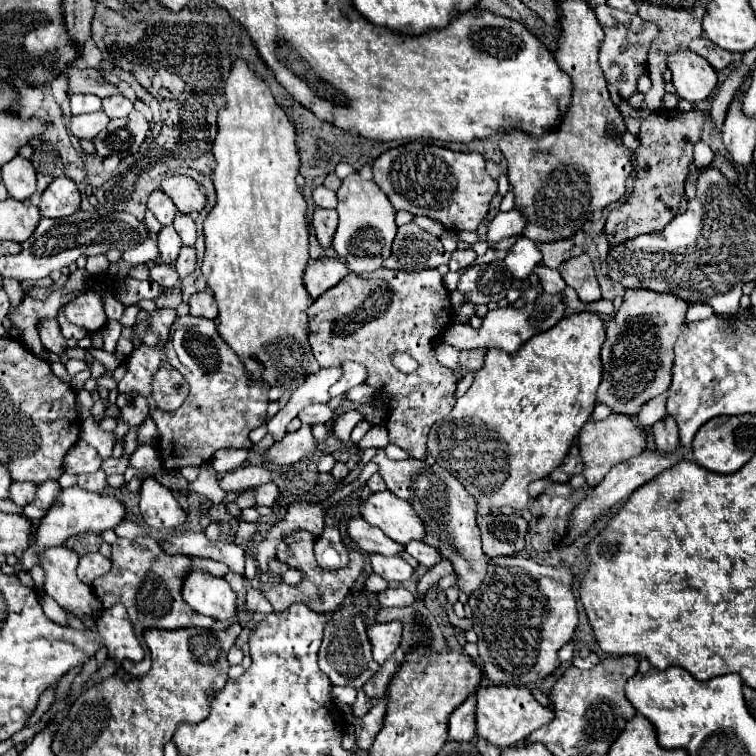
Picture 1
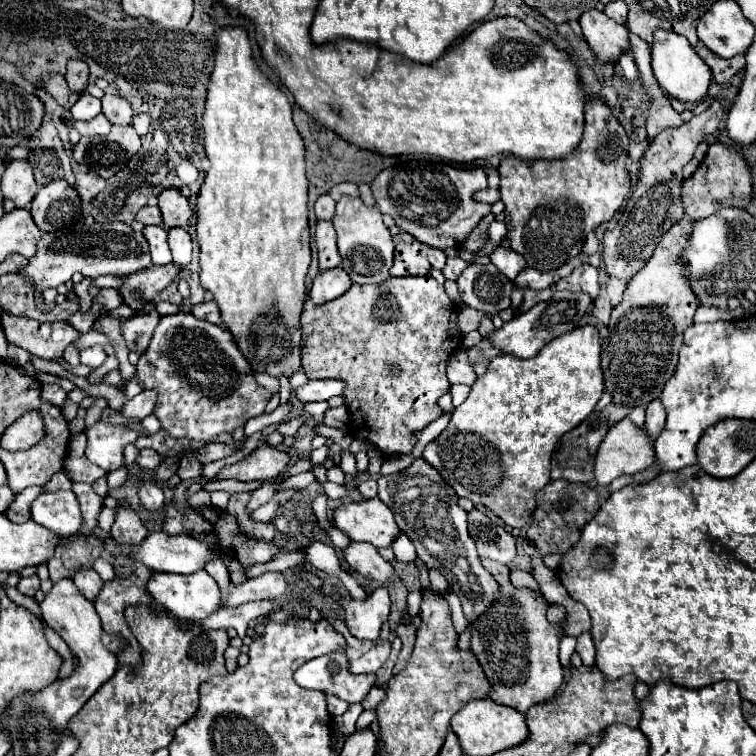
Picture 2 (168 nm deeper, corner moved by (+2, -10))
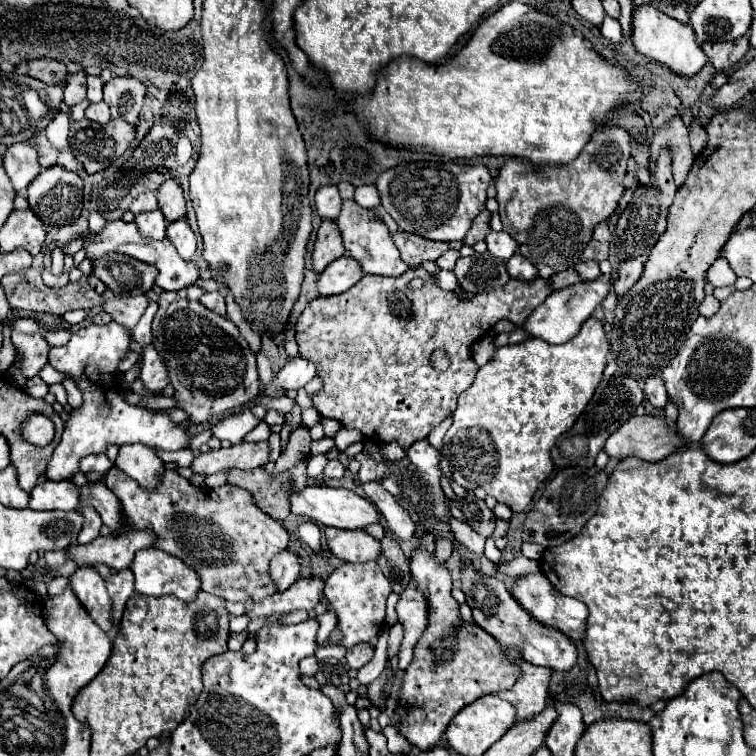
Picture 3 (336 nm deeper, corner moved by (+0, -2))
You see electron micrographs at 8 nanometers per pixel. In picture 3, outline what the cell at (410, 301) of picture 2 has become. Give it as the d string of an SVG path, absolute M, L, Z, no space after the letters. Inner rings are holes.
M415 267L399 277L363 275L363 279L343 295L317 297L297 319L299 353L303 359L317 365L317 373L325 385L321 395L313 397L315 409L323 417L337 419L347 429L361 431L367 439L379 445L397 441L403 449L409 449L415 441L425 439L445 415L455 411L457 397L473 383L477 365L471 357L471 345L479 335L487 333L501 319L509 319L521 327L523 319L527 319L527 315L543 303L549 293L549 281L537 277L535 281L525 283L511 279L511 283L499 287L499 291L463 299L453 291L443 291L431 273L423 267ZM413 279L423 279L423 285L413 289L409 285ZM437 349L447 351L451 359L447 371L437 371L431 365L431 353Z

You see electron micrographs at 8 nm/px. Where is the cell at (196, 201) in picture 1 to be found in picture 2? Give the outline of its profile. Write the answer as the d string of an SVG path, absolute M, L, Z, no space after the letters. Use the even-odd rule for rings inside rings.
M165 189L159 197L159 211L163 215L163 225L167 227L183 227L189 229L189 219L193 215L187 197L183 197L177 189Z

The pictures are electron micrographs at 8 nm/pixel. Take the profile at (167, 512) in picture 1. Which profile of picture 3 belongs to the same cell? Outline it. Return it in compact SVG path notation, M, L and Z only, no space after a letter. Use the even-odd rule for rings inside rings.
M147 445L119 447L115 465L145 489L155 489L165 473L165 463Z

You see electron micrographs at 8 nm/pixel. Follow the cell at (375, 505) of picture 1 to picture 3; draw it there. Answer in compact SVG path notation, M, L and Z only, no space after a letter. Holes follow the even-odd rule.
M305 487L299 493L291 495L291 511L295 515L305 515L317 523L339 527L339 529L365 529L371 523L381 523L379 509L367 499L349 489L333 489L333 487Z

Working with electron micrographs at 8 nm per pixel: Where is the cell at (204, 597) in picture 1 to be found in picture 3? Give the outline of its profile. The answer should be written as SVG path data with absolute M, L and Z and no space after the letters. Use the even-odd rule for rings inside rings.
M155 547L137 551L135 559L131 563L131 571L135 573L135 589L143 595L153 595L153 597L171 595L171 597L177 597L177 599L189 603L189 601L197 599L197 593L201 591L201 577L193 567L185 565L175 555L169 555Z

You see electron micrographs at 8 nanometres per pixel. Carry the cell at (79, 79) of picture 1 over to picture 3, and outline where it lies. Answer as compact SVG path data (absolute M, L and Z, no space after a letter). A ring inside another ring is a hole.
M35 59L29 63L29 75L35 79L41 79L43 83L65 83L67 67L65 63L59 63L55 59Z

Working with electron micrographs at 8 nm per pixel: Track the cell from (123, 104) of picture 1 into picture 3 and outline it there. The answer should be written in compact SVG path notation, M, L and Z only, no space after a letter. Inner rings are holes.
M115 77L103 87L103 101L111 109L113 119L123 119L127 123L133 123L139 117L145 87L137 79L131 77Z

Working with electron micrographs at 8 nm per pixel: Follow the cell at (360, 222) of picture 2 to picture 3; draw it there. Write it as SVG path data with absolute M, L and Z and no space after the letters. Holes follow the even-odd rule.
M345 199L341 208L341 215L337 217L337 225L343 237L343 245L347 249L347 255L351 255L355 261L361 263L363 273L375 273L375 275L387 275L387 277L397 277L405 273L409 267L401 261L399 249L395 247L389 229L385 223L381 223L375 217L375 211L367 211L355 203L354 199Z

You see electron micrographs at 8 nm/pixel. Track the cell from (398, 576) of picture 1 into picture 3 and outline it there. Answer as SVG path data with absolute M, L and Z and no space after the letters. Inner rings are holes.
M327 527L325 535L331 553L347 563L377 561L381 553L381 543L367 531L341 531L337 527Z

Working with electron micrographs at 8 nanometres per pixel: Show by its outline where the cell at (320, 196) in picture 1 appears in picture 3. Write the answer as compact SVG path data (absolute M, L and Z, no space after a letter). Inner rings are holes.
M335 185L331 187L321 187L315 195L315 207L317 207L317 213L323 217L323 219L337 219L339 211L341 211L341 195L337 191Z

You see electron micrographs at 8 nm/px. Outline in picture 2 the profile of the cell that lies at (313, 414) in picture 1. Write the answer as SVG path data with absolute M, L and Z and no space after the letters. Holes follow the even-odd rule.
M291 419L291 421L285 421L285 423L279 423L279 427L277 427L277 431L281 433L281 435L295 435L297 433L297 429L303 425L303 421L301 419Z

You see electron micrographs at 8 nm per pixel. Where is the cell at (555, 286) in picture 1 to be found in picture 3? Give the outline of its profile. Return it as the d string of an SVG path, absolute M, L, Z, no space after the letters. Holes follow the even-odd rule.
M515 253L509 261L507 261L507 271L513 279L519 279L519 281L533 281L539 271L535 265L531 265L525 257L521 257L521 253Z

